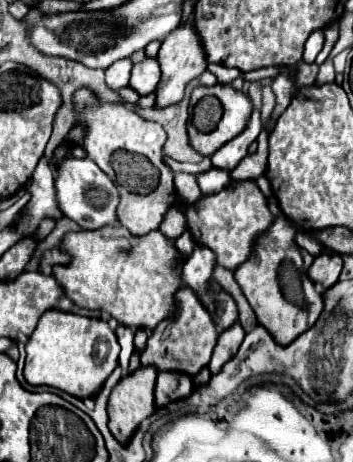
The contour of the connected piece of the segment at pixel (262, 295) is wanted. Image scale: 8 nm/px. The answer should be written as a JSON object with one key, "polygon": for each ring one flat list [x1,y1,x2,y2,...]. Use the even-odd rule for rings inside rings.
{"polygon":[[277,217,275,223,273,223,273,229,269,229,269,245,265,245,265,249,261,249,261,253,257,253,257,257,253,257,253,261,249,261,249,265,241,265,241,269,237,269,237,273,235,273,237,283,241,285,243,295,247,297,249,305,253,307,259,325,263,325,273,335,273,339,279,345,289,345,295,337,299,337,309,327,313,327,315,321,319,319,321,311,323,311,321,297,313,299,313,295,317,295,317,293,311,287,311,281,307,281,307,277,303,277,305,295,307,295,305,297,305,305,311,307,311,309,301,309,295,303,289,303,283,297,283,293,281,293,281,285,279,285,279,269,281,269,281,265,285,261,291,261,291,263,297,263,297,265,301,263,299,249,293,249,293,245,297,245,293,241,295,233,297,231,293,227,293,223,289,223,285,217]]}

